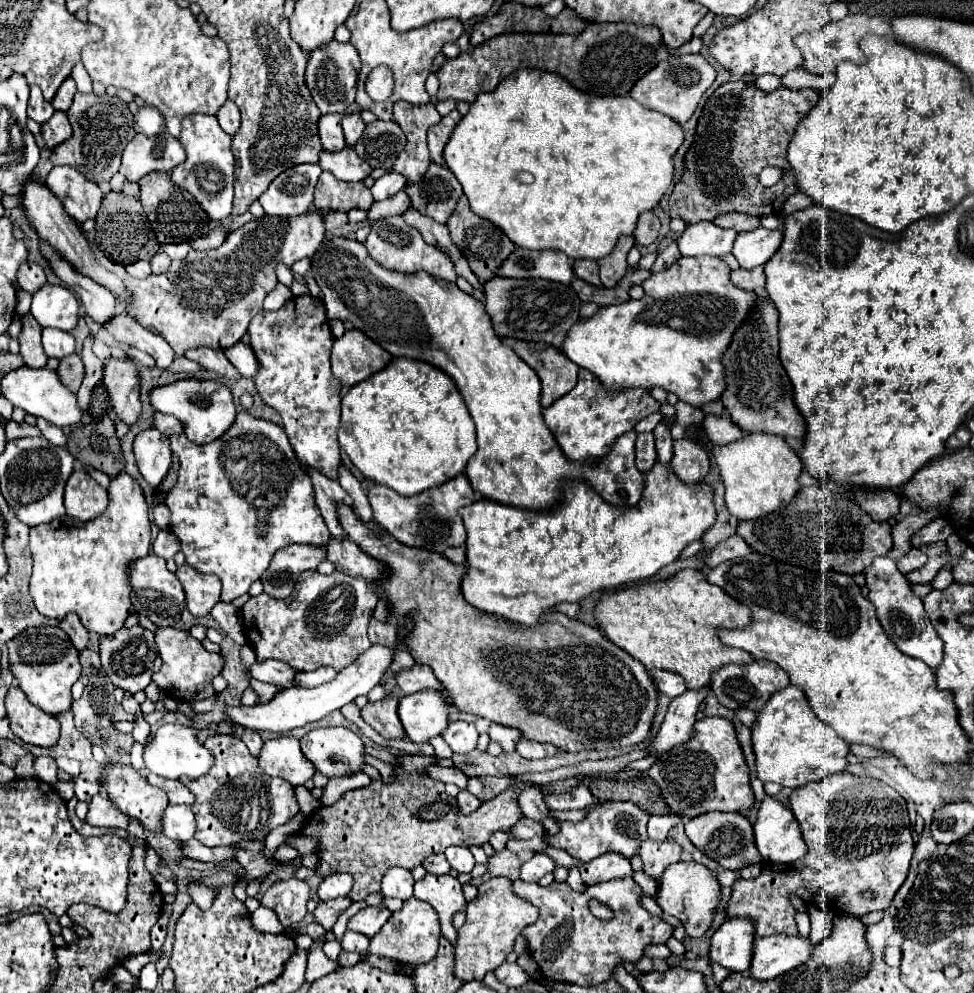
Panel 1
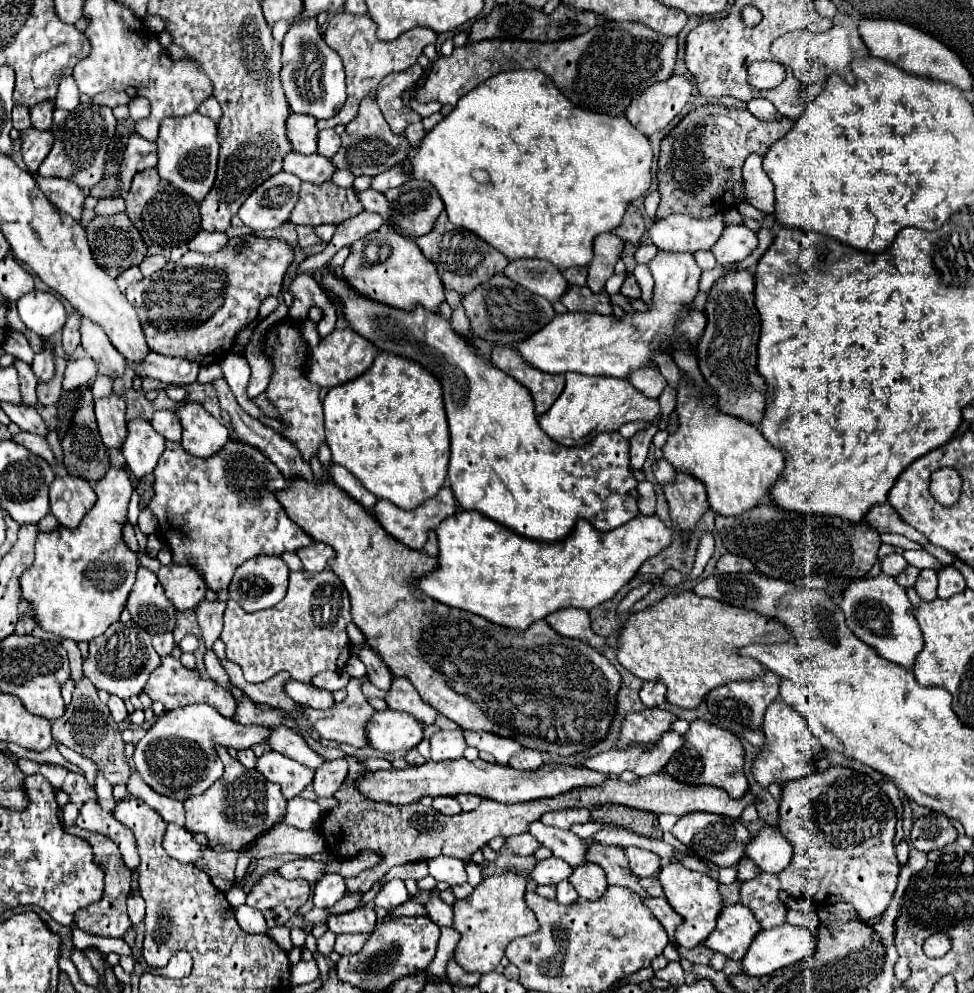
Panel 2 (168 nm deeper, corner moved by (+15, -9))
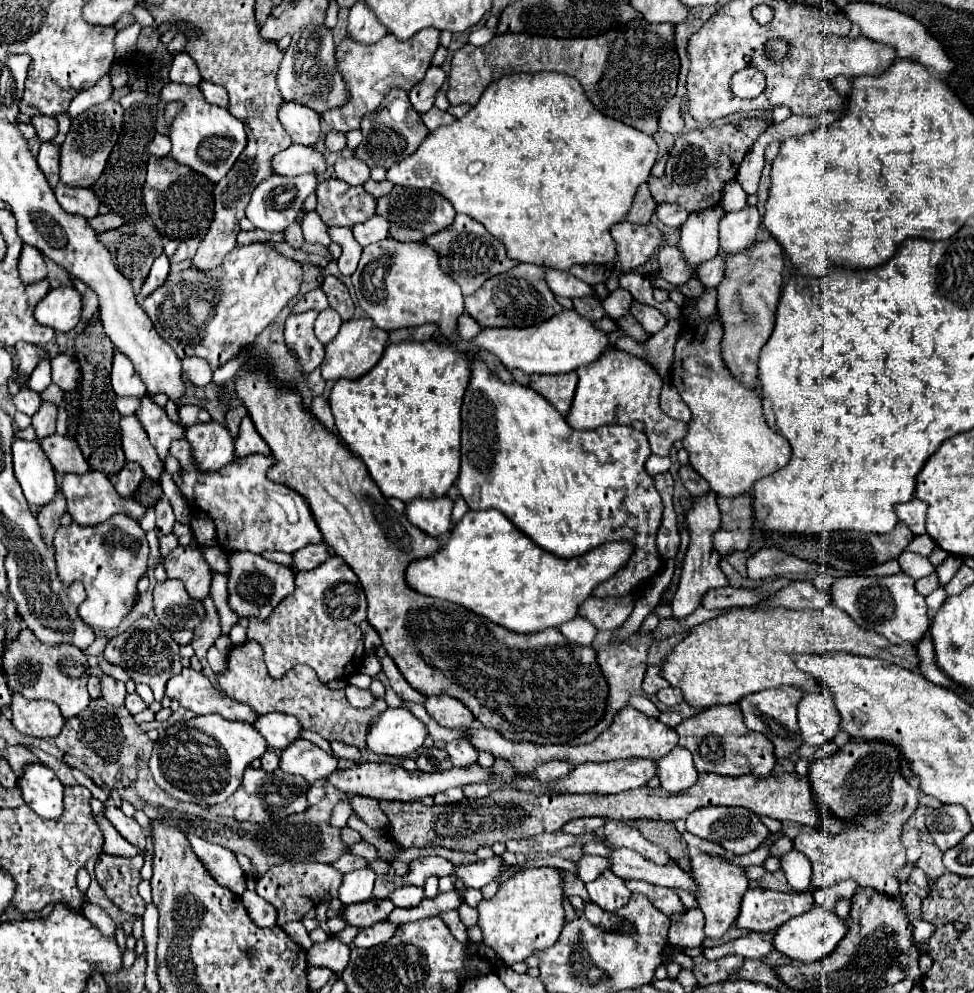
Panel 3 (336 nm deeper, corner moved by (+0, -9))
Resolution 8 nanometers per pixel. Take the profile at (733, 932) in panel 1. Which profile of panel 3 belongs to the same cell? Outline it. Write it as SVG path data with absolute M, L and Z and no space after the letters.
M749 888L741 902L737 926L753 932L773 932L789 918L813 906L813 894L785 894L767 888Z

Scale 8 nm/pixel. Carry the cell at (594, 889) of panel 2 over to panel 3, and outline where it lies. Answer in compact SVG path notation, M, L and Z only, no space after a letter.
M607 870L607 874L601 874L597 880L587 882L587 890L589 890L591 902L595 902L605 912L617 912L631 898L631 892L625 886L625 880L611 874L611 870Z

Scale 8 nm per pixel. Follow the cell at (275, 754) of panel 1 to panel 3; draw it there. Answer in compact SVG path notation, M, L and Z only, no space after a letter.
M295 740L281 752L281 770L287 774L299 774L309 786L321 782L337 768L337 758L309 740Z

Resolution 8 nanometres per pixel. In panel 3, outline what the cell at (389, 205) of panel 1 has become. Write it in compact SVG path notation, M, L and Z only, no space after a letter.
M377 214L373 218L369 218L363 224L357 224L353 228L353 236L361 246L369 246L375 242L381 242L387 238L387 220L379 218Z

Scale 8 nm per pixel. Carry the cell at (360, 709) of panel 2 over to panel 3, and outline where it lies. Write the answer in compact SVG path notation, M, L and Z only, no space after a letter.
M247 640L241 646L233 646L229 650L227 670L217 674L217 682L227 696L239 702L247 702L259 716L269 712L291 714L299 720L303 728L321 734L327 742L337 740L349 746L357 746L359 750L365 748L365 736L371 726L371 718L375 718L379 710L387 708L383 700L377 700L375 706L369 710L353 708L345 698L345 687L339 690L329 688L317 678L315 670L311 670L309 666L297 666L291 668L289 674L285 674L283 678L271 678L263 662L263 648L255 640Z

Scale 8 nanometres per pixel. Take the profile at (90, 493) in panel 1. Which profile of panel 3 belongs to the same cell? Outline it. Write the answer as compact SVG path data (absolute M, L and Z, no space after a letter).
M87 472L83 476L79 474L65 474L63 476L63 494L67 498L67 512L73 516L73 520L81 526L95 526L107 518L111 518L113 514L127 514L135 520L139 520L139 516L145 514L145 506L141 506L137 500L133 498L121 498L119 492L115 490L115 486L111 484L111 480L101 474L101 472Z

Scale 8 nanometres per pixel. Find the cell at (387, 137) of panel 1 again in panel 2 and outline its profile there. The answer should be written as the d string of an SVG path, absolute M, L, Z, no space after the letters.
M364 98L360 102L360 112L356 120L352 120L346 126L346 132L342 134L342 148L332 158L332 164L340 170L350 170L354 176L376 176L384 170L394 168L396 164L404 162L408 158L410 144L404 134L392 134L388 122L384 120L380 108L376 106L376 100Z

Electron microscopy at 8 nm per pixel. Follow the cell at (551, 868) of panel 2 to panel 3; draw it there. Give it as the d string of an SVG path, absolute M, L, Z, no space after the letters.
M583 856L579 862L579 872L577 876L587 884L595 878L599 878L599 874L603 874L605 870L611 868L611 860L609 858L601 858L601 856Z

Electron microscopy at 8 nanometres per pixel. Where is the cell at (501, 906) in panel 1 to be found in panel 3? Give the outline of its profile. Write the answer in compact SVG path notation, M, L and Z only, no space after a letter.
M545 866L519 872L503 882L491 900L481 900L477 924L483 930L483 942L491 946L507 966L533 956L559 938L565 924L563 900L563 874L559 868Z

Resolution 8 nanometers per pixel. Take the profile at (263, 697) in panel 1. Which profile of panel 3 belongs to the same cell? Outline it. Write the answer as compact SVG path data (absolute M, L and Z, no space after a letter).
M211 646L211 648L207 650L207 662L209 662L209 666L211 666L213 672L223 672L223 670L227 668L225 658L227 658L227 656L225 656L223 652L219 652L215 646Z

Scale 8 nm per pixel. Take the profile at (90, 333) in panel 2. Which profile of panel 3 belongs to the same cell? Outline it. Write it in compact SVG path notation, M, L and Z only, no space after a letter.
M115 350L115 360L113 360L113 370L111 370L111 386L117 396L135 396L143 398L147 390L143 390L141 378L135 374L131 360Z

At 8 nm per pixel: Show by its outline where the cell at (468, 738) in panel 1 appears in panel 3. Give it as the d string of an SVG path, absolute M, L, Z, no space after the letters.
M453 740L447 744L447 752L449 752L449 758L453 762L453 766L459 766L459 768L467 768L471 764L477 762L477 750L467 744L465 740Z

